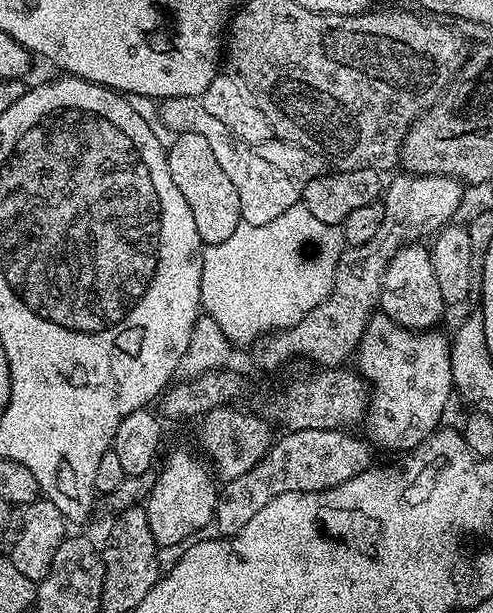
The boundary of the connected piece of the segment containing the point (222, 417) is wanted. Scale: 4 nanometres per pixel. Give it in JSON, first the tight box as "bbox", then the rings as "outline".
{"bbox":[201,406,274,484],"outline":[[[240,406],[216,407],[203,416],[201,423],[201,447],[214,476],[222,484],[230,483],[235,477],[243,477],[267,452],[273,442],[274,432],[269,432],[270,420],[261,418],[252,410],[240,411]]]}

